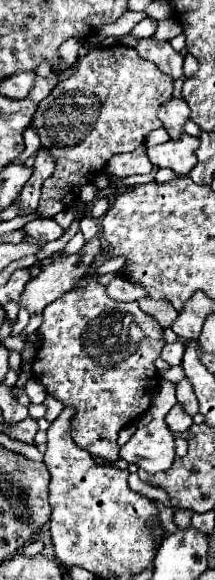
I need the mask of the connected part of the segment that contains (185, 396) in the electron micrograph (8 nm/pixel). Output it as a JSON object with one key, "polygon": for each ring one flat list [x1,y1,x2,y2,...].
{"polygon":[[183,379,181,383,177,383,177,399,179,399,179,403,181,403,181,407,183,407,183,411,187,415,193,417,199,411,197,397,195,397,195,393,191,389,191,383,187,379]]}

